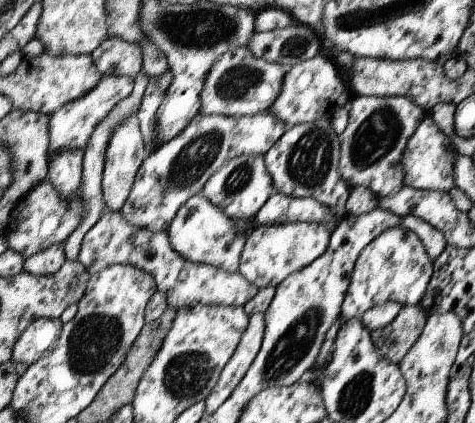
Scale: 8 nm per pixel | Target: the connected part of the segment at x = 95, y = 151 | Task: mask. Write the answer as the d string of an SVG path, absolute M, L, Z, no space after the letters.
M136 74L134 90L125 100L111 108L111 113L107 114L107 117L103 118L102 122L99 122L94 134L91 136L90 142L87 142L87 146L85 146L82 162L82 180L80 184L81 198L83 198L83 224L79 226L63 244L63 250L66 251L66 257L69 262L78 260L83 237L97 224L97 220L101 218L103 208L105 208L102 191L102 173L105 172L106 152L107 147L110 145L111 134L115 132L115 128L117 128L125 118L129 118L131 114L137 114L137 112L139 112L139 106L142 105L142 98L145 96L148 80L149 78L146 74Z

